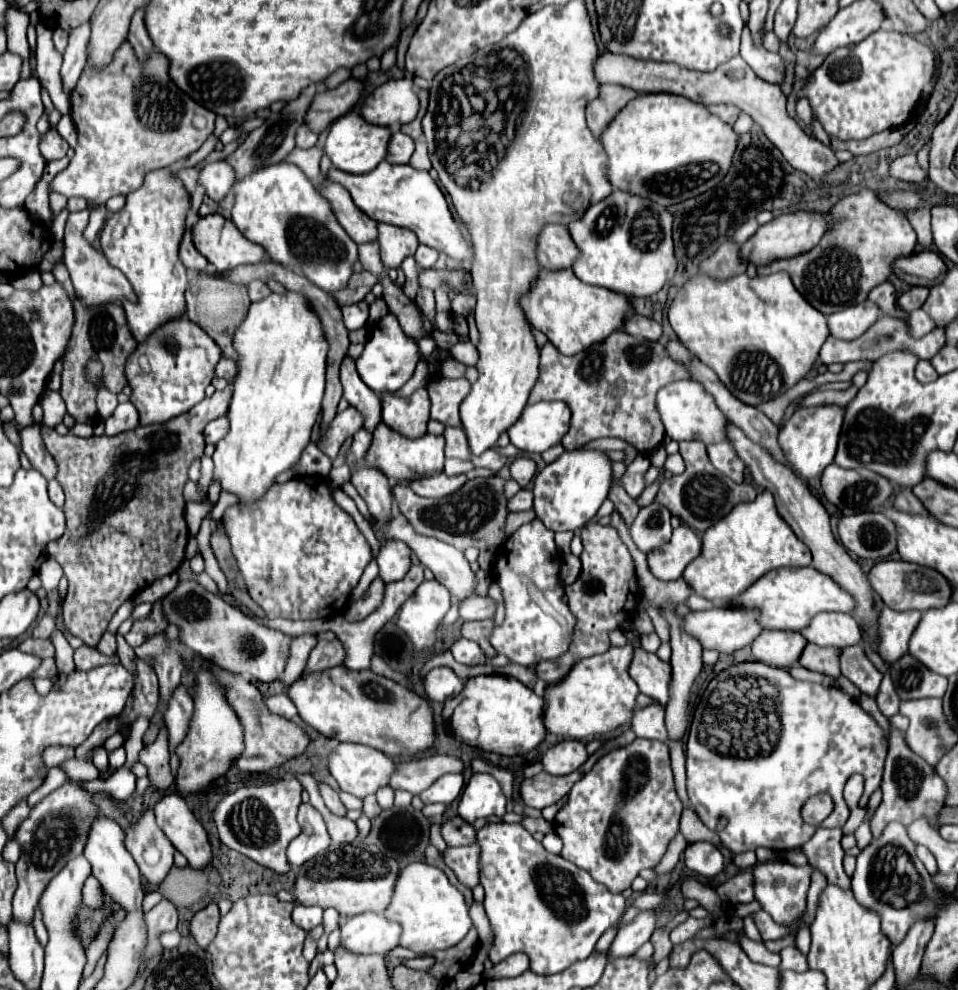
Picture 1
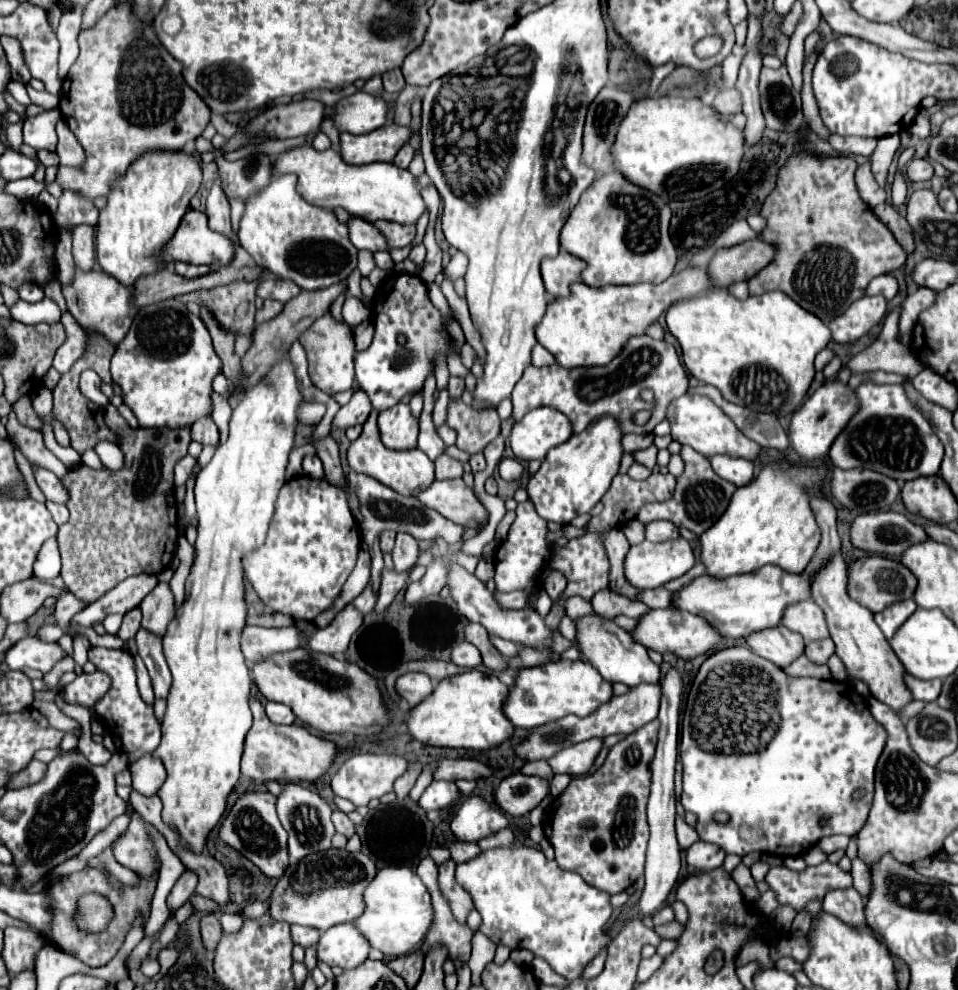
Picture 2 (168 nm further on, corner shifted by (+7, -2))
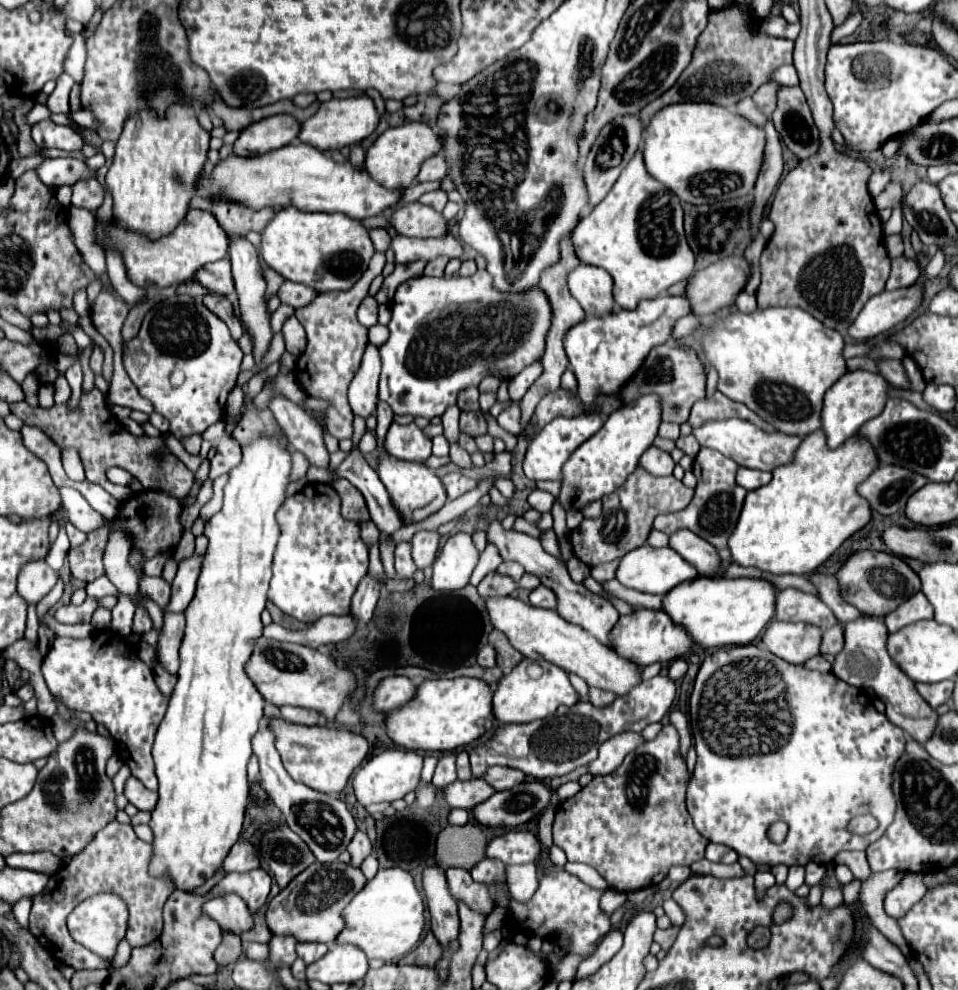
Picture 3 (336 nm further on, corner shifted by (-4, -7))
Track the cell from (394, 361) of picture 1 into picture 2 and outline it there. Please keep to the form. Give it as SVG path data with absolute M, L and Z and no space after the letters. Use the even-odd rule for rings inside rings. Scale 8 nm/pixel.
M393 274L393 278L385 280L373 298L373 312L375 312L375 336L367 350L357 352L355 356L355 376L357 384L367 392L375 410L387 410L395 406L405 394L419 394L423 390L425 378L435 372L435 356L443 352L445 356L449 350L455 352L455 344L447 332L447 316L443 316L429 300L427 284L415 274ZM399 336L405 336L405 344L397 342Z

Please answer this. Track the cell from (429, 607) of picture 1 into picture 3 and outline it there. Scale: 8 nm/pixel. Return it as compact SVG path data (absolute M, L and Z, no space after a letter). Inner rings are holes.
M454 533L444 543L432 569L434 591L458 591L468 585L468 579L478 563L478 551L468 533Z

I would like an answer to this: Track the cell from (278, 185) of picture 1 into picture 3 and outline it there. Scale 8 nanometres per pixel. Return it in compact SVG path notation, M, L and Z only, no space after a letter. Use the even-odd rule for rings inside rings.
M288 205L276 211L264 227L260 255L288 281L304 283L314 291L324 293L350 289L368 269L374 247L360 221L350 221L350 217L342 217L340 213L304 213Z

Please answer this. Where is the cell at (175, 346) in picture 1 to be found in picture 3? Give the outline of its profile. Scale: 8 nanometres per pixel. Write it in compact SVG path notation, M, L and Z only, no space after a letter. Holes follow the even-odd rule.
M174 295L146 313L140 333L126 343L124 367L138 393L154 405L156 413L168 419L170 433L182 441L222 421L226 397L240 373L242 355L226 323L218 321L200 299Z

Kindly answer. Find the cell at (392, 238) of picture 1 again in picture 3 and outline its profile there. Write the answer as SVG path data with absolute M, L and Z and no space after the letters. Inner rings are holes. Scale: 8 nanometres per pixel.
M408 203L394 211L392 215L392 227L406 237L440 237L446 233L446 221L442 213L434 211L428 205L422 203Z

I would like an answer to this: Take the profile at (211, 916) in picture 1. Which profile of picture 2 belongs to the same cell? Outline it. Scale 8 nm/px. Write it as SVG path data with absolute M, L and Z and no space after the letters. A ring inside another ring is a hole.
M205 914L203 920L201 920L201 936L203 936L203 944L207 950L215 950L221 936L223 936L223 930L221 930L221 924L217 920L215 914Z

